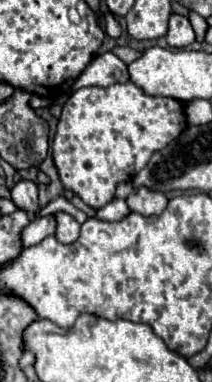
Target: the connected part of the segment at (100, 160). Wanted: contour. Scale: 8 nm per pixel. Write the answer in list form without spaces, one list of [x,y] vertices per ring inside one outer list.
[[[116,83],[110,87],[84,87],[70,95],[52,145],[60,181],[86,205],[98,209],[116,191],[118,181],[130,181],[154,151],[164,149],[186,129],[182,103],[168,97],[146,95],[138,85]]]

